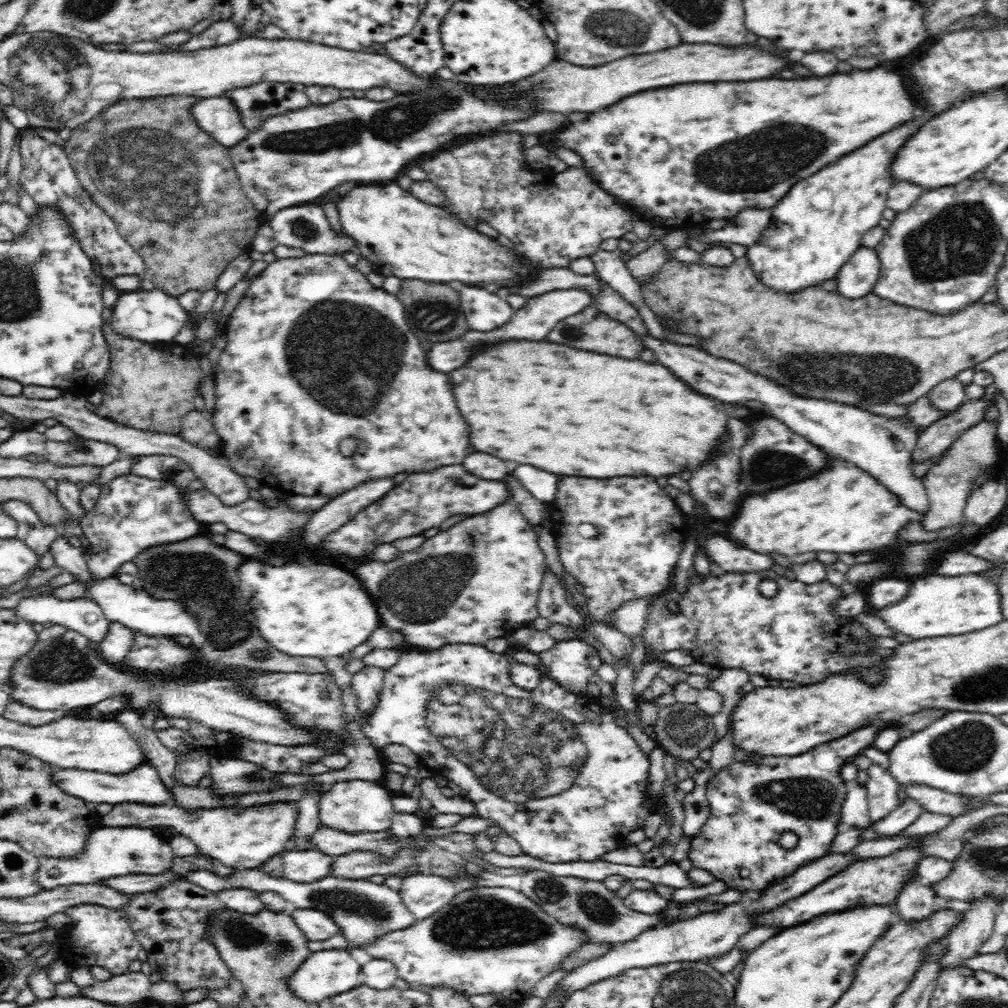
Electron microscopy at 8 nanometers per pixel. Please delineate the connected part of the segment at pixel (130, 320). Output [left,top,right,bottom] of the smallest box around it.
[109,288,190,343]

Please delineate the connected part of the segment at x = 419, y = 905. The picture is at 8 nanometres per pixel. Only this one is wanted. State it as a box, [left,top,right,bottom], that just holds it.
[400,874,457,920]

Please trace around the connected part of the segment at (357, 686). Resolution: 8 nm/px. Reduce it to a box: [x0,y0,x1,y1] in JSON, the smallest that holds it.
[350,666,385,716]

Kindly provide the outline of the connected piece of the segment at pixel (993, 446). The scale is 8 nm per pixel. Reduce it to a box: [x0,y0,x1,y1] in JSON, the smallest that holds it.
[921,421,997,532]

